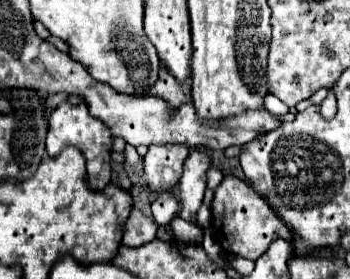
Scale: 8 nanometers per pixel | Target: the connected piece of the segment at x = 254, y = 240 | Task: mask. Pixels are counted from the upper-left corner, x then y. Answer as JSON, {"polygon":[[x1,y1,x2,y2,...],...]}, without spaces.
{"polygon":[[234,175,224,177,224,181,214,191,212,231,226,253,252,261,263,255,272,241,279,238,290,240,293,237,290,227,284,225,284,221,270,209,270,205,246,181]]}

